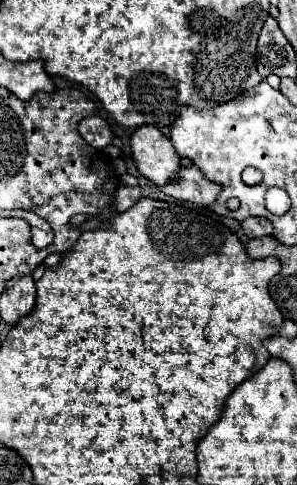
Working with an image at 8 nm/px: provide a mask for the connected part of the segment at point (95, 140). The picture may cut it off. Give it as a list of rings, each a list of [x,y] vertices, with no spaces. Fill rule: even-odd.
[[[86,117],[86,119],[82,119],[78,123],[78,131],[86,139],[86,143],[96,147],[96,149],[106,147],[114,139],[112,127],[108,125],[108,121],[104,117]]]

